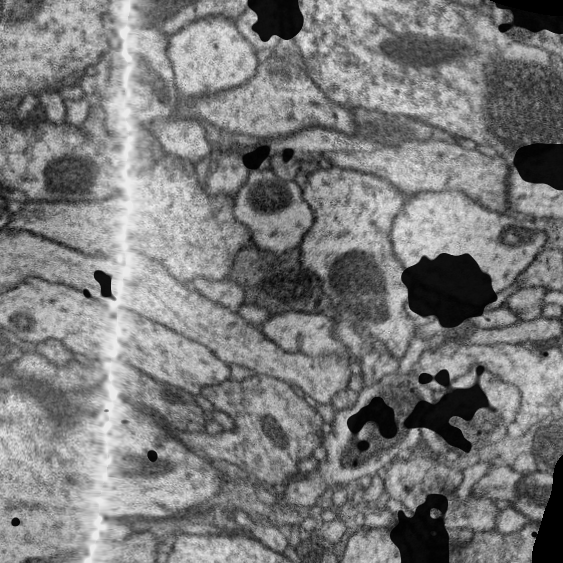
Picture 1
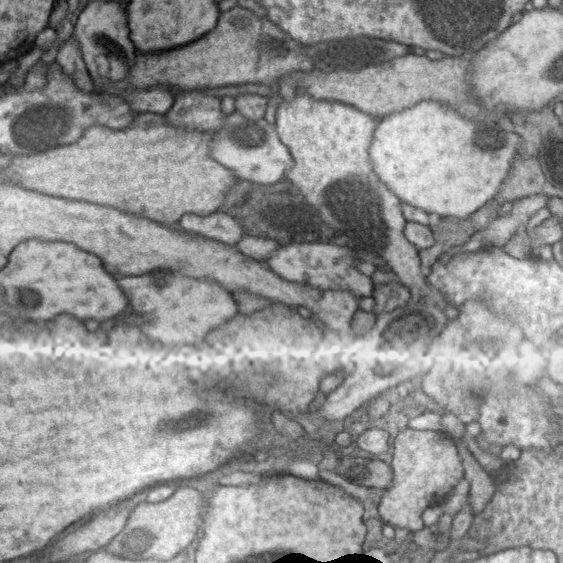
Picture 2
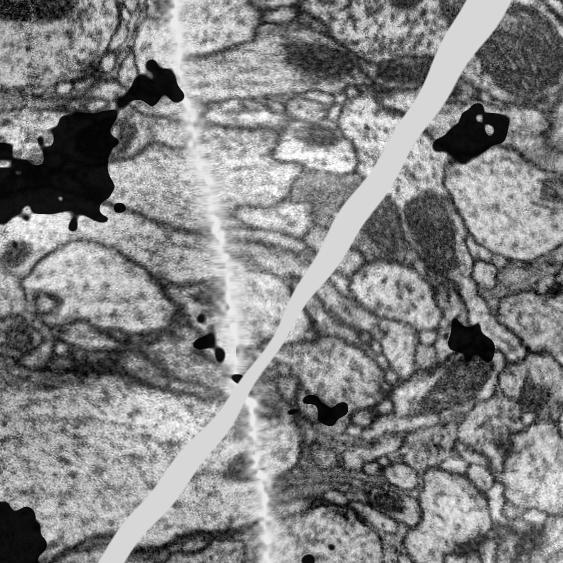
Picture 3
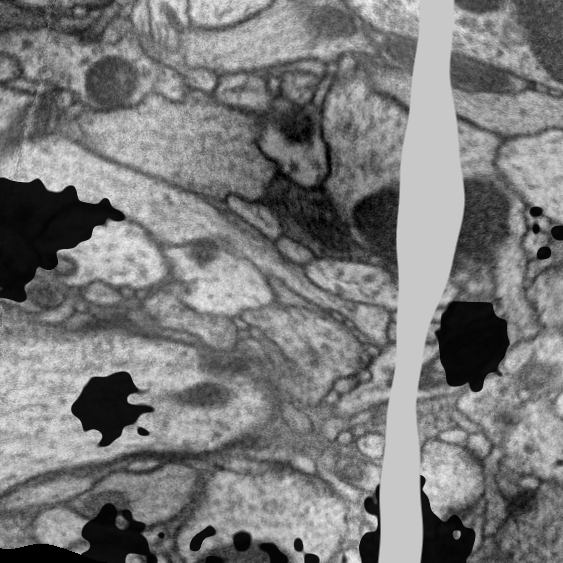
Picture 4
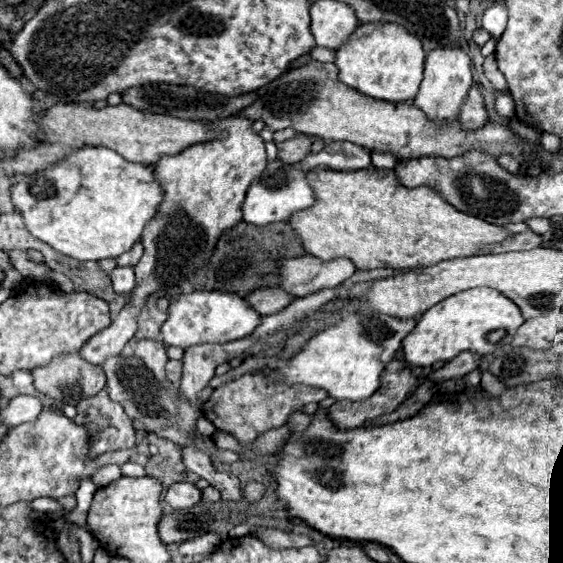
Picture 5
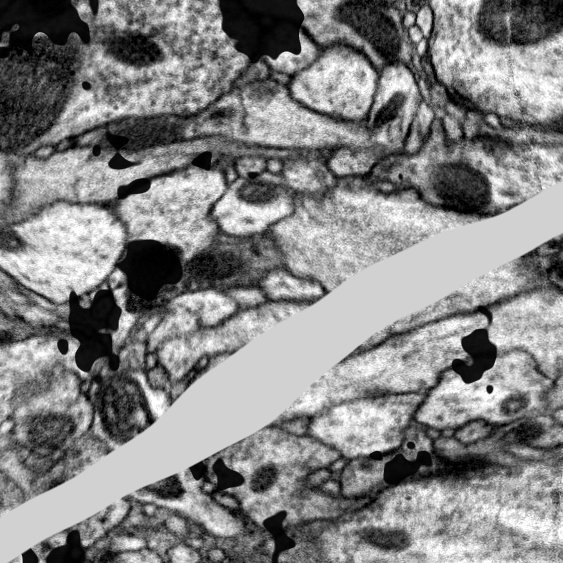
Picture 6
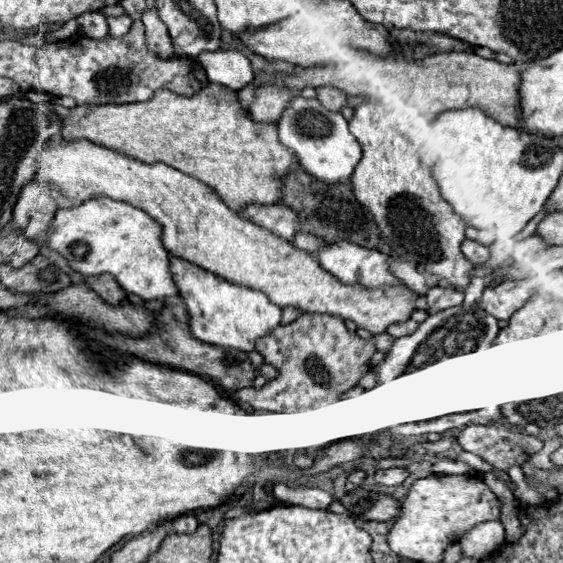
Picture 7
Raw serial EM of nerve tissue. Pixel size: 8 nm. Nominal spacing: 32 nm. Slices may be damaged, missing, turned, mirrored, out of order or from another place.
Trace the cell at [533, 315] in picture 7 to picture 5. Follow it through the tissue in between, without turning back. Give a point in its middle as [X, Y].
[68, 379]

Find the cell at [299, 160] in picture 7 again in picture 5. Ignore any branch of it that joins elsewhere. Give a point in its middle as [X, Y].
[280, 189]

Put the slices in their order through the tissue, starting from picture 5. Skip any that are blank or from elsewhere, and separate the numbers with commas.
5, 3, 4, 2, 6, 1, 7

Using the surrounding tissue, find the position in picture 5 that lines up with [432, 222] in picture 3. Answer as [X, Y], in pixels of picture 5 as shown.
[179, 240]

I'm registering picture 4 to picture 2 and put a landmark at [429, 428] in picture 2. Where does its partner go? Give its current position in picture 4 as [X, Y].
[457, 443]

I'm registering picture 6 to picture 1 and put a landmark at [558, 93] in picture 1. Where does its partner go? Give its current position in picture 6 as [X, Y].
[0, 67]

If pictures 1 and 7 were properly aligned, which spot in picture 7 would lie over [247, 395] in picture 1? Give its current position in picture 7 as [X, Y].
[296, 339]

